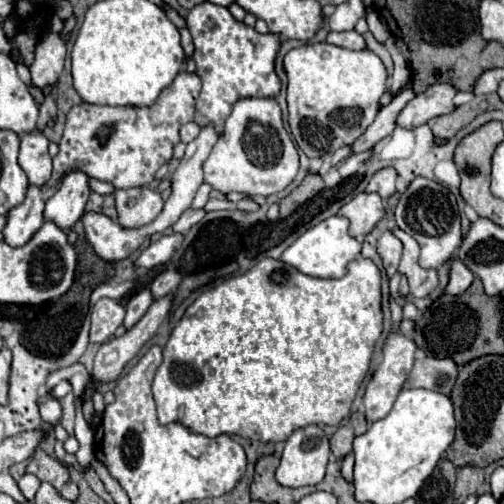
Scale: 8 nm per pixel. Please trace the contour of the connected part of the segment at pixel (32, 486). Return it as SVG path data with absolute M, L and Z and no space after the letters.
M24 473L22 479L18 481L18 487L20 487L20 491L22 491L22 495L26 499L34 499L34 495L36 495L36 491L40 487L40 479L36 475L32 475L32 473Z

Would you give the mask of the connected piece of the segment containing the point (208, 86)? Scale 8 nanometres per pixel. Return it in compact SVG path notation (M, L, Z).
M200 3L190 9L188 31L194 39L194 61L196 73L202 79L202 91L196 101L196 117L198 125L214 123L218 131L222 131L224 119L230 115L232 105L242 97L274 97L280 91L280 79L274 73L274 59L280 49L280 35L260 35L252 27L236 21L226 7Z

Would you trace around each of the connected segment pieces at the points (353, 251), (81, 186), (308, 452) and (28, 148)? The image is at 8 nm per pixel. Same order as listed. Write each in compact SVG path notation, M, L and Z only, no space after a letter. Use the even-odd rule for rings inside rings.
M334 215L310 227L304 235L300 235L282 253L280 259L304 275L330 279L330 277L342 277L346 273L346 265L354 261L358 255L360 255L360 243L352 235L348 235L348 219Z
M72 171L62 179L60 189L54 193L54 197L48 199L44 217L52 219L58 227L70 229L84 213L86 201L92 193L88 185L88 175L84 171Z
M318 425L296 429L286 439L276 479L284 487L316 485L324 479L328 457L328 437Z
M28 133L20 143L20 167L32 185L44 185L52 175L52 157L48 153L48 139L44 133Z

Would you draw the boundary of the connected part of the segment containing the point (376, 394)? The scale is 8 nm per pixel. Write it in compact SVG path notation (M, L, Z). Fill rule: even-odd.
M392 329L386 337L386 343L382 347L382 363L378 365L378 369L374 371L372 379L368 381L366 385L366 393L364 393L364 407L366 407L366 417L368 421L378 421L382 417L388 415L388 411L392 409L410 369L412 369L412 363L414 363L414 351L416 351L416 345L412 339L408 339L406 335L402 335L400 331Z

